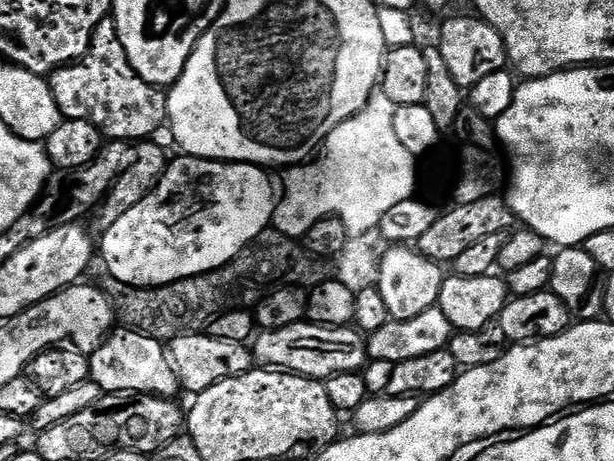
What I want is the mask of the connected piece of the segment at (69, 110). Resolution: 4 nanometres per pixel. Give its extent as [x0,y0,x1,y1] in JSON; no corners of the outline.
[49,17,167,141]

